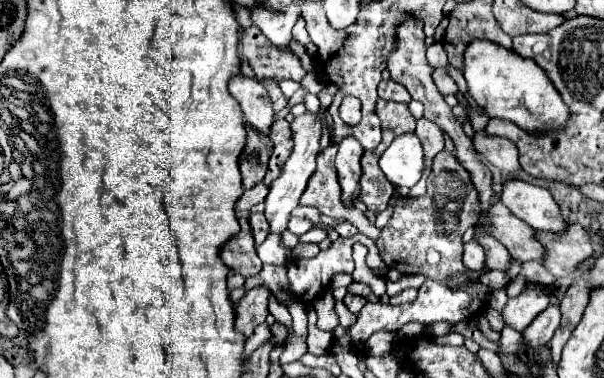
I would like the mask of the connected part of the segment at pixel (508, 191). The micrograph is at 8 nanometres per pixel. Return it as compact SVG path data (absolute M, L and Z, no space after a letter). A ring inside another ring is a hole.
M508 180L504 184L502 204L534 230L562 234L568 226L556 200L546 188L522 180Z

